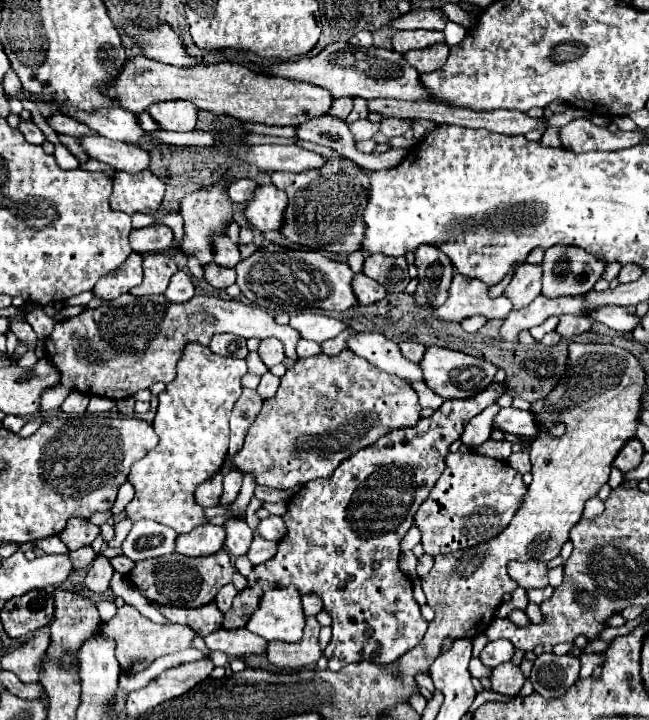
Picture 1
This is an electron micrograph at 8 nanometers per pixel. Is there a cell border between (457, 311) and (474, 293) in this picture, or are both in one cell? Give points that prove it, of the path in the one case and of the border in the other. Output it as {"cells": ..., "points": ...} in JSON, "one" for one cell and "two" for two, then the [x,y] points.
{"cells":"one","points":[[460,299]]}

